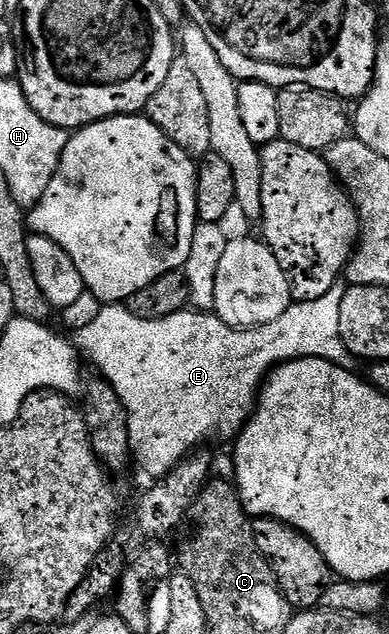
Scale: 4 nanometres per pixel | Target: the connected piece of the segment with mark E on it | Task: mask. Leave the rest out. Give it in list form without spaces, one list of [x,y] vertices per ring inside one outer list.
[[[236,202],[233,208],[225,211],[225,216],[221,216],[218,223],[215,222],[199,222],[195,225],[193,232],[192,247],[189,250],[189,256],[186,258],[186,264],[183,273],[187,278],[190,288],[190,305],[188,308],[177,312],[173,316],[165,316],[161,320],[141,320],[137,316],[133,316],[131,311],[123,304],[107,304],[102,307],[100,315],[93,324],[89,324],[84,330],[78,331],[79,346],[83,349],[83,354],[96,366],[98,373],[107,379],[107,383],[115,389],[117,396],[121,400],[121,404],[125,404],[127,409],[127,419],[129,420],[129,428],[131,429],[131,449],[133,451],[134,461],[143,465],[143,470],[147,474],[152,474],[152,479],[158,480],[167,475],[182,458],[186,458],[188,454],[198,451],[202,442],[207,442],[210,438],[227,438],[234,440],[239,437],[239,431],[247,424],[247,419],[251,417],[259,396],[260,389],[267,377],[276,366],[282,366],[284,362],[292,362],[295,358],[320,358],[321,360],[329,360],[336,362],[339,366],[343,366],[346,370],[355,370],[357,359],[349,352],[349,348],[345,348],[345,340],[341,340],[341,300],[345,300],[345,292],[348,285],[346,281],[341,280],[337,284],[333,284],[333,288],[329,288],[329,292],[325,292],[325,296],[320,296],[317,300],[309,300],[308,302],[295,302],[284,314],[277,316],[277,320],[269,320],[269,324],[261,324],[260,326],[248,326],[240,328],[238,326],[230,326],[225,324],[219,318],[218,314],[211,312],[215,309],[216,298],[216,276],[218,265],[221,264],[222,253],[228,247],[229,242],[233,240],[241,240],[248,237],[252,233],[253,223],[247,219],[245,212],[241,209],[241,204]]]

